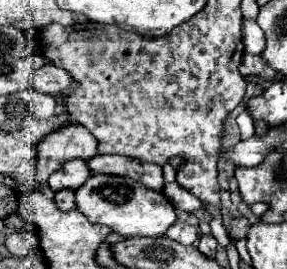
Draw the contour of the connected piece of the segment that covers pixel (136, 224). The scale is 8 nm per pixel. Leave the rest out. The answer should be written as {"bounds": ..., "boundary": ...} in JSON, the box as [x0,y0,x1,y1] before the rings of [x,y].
{"bounds":[75,175,175,237],"boundary":[[[91,175],[75,191],[77,209],[93,223],[101,223],[111,227],[115,233],[125,237],[159,237],[175,223],[175,207],[163,193],[151,191],[137,181],[117,177],[117,175]]]}

